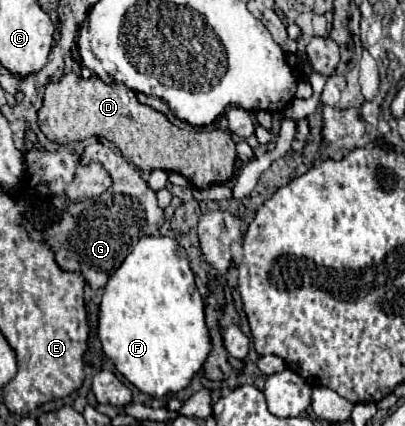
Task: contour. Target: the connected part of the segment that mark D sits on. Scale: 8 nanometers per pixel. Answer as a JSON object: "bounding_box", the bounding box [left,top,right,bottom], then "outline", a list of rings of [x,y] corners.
{"bounding_box":[39,73,235,189],"outline":[[[67,73],[45,89],[43,107],[39,111],[39,127],[49,141],[67,145],[87,137],[103,137],[111,141],[125,159],[143,171],[165,169],[181,173],[191,185],[205,189],[213,183],[227,183],[235,169],[235,141],[229,131],[187,131],[175,127],[163,113],[141,105],[125,85],[107,85],[99,77],[81,79]]]}

